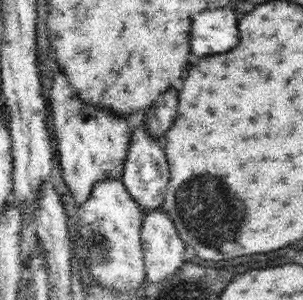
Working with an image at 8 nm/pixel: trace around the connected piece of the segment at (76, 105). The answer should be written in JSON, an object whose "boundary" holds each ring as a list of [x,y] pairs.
{"boundary":[[[62,71],[53,75],[49,87],[49,103],[53,109],[53,126],[62,177],[76,200],[76,206],[80,207],[90,197],[90,192],[98,181],[121,177],[133,131],[126,125],[126,119],[122,115],[114,115],[106,109],[98,109],[80,101]]]}

